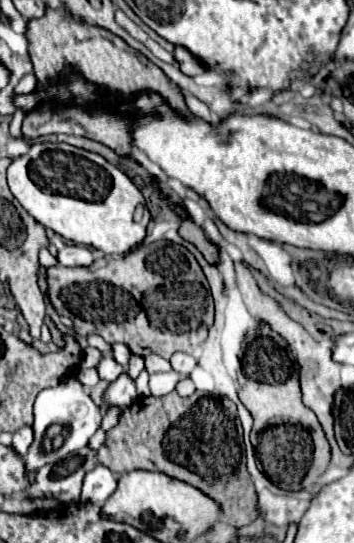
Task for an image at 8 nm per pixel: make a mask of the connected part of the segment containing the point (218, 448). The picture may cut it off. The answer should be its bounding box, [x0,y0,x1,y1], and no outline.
[97,391,257,527]

